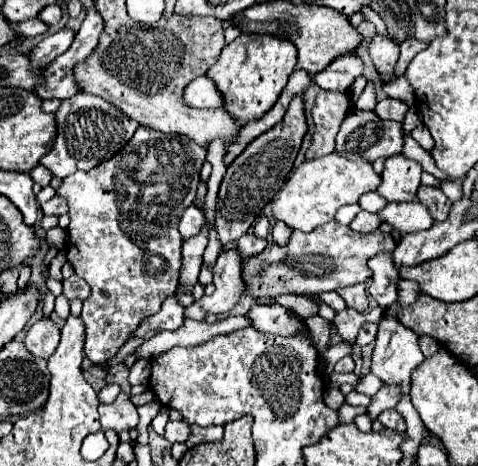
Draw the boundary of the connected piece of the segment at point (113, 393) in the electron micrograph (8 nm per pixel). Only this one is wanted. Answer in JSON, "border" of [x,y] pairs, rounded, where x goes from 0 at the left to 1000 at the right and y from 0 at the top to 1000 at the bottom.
{"border":[[[222,824],[213,837],[209,837],[209,863],[222,863],[222,867],[230,867],[230,863],[238,863],[243,858],[243,850],[251,845],[251,828],[247,824]]]}

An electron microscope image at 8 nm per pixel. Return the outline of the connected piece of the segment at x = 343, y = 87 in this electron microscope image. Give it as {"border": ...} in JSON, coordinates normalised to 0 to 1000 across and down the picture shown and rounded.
{"border":[[[724,116],[703,124],[682,150],[657,163],[657,176],[674,193],[690,197],[728,197],[736,176],[757,159],[757,129],[745,116]]]}

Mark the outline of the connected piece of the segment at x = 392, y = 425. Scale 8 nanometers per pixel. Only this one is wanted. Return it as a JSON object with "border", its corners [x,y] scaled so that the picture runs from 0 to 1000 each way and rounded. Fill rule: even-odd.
{"border":[[[808,880],[808,884],[799,884],[799,888],[791,893],[791,901],[795,901],[808,918],[816,918],[816,923],[828,923],[828,927],[845,927],[845,923],[849,923],[849,906],[841,901],[841,888],[828,884],[828,880]]]}

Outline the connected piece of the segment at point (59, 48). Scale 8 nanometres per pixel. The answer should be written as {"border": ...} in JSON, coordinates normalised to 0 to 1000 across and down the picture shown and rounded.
{"border":[[[130,60],[126,69],[117,69],[117,73],[109,73],[109,77],[96,77],[96,82],[63,112],[63,129],[71,129],[71,146],[96,142],[100,129],[113,129],[113,120],[138,112],[142,99],[151,94],[155,77],[159,77],[159,73],[155,73],[146,60]]]}

